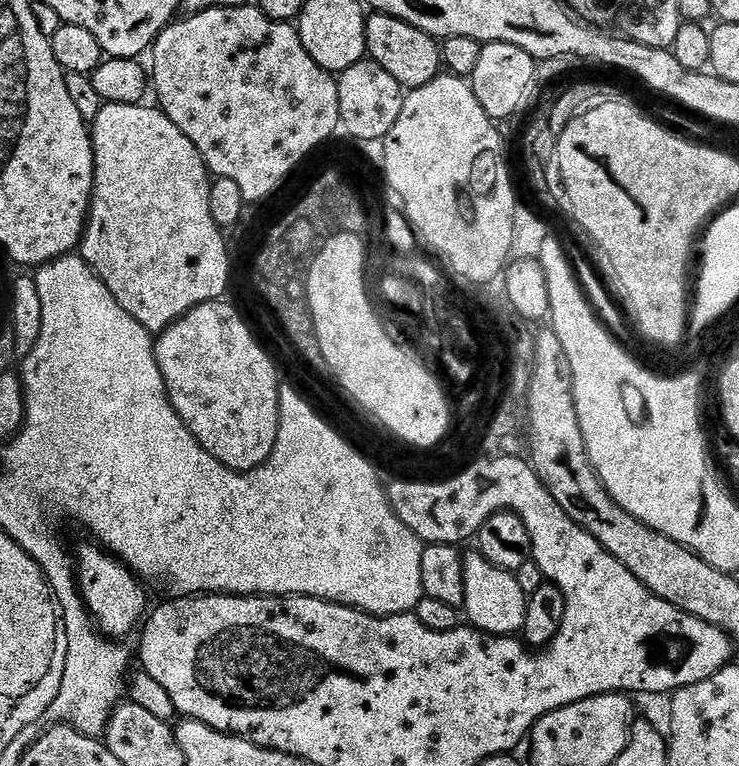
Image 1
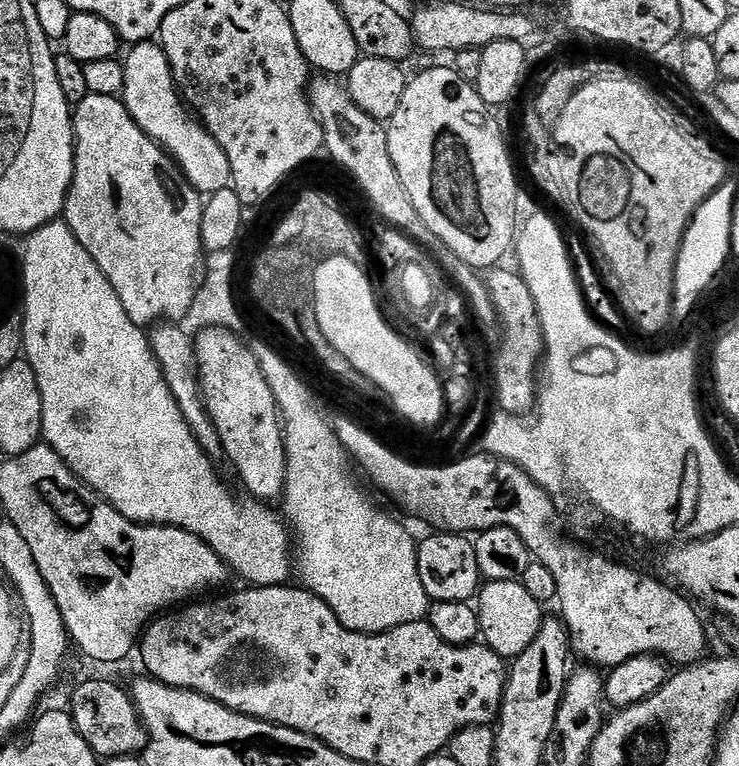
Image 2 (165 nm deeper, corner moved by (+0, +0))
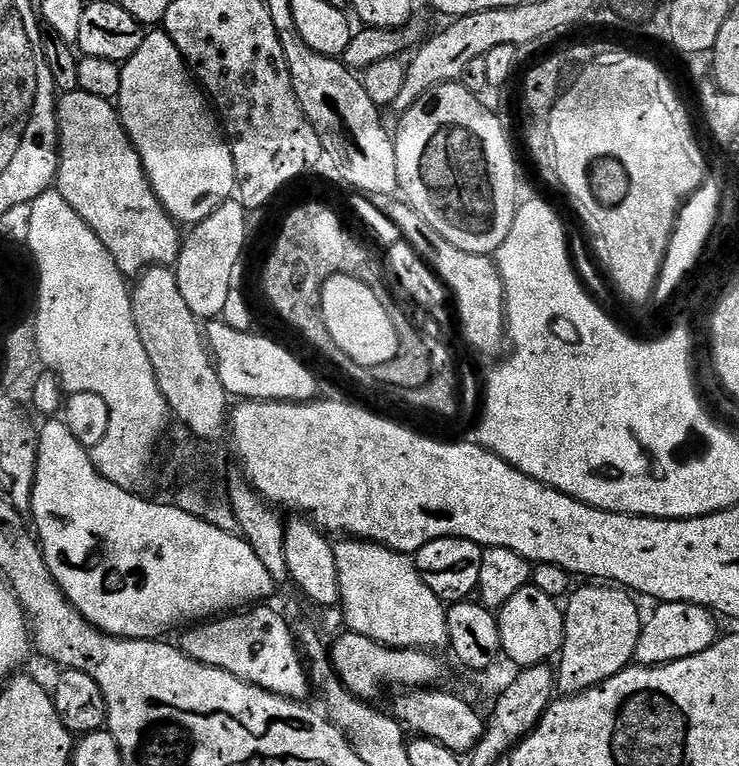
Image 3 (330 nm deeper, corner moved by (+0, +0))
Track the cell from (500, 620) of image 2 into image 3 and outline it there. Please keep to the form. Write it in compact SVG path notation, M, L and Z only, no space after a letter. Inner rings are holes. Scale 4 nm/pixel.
M529 582L506 602L498 610L498 619L500 621L500 651L508 655L517 663L519 668L533 668L535 664L548 664L549 661L559 653L562 642L564 641L564 609L557 601L550 598L550 594L542 594L536 585Z

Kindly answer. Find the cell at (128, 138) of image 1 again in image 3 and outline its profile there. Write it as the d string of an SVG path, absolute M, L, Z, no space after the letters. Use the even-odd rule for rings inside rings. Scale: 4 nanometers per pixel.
M79 90L63 93L56 106L56 121L60 131L60 165L56 171L55 191L60 192L62 198L74 206L78 218L98 234L120 273L125 278L135 278L147 268L175 265L182 245L181 229L156 197L144 172L144 163L140 161L138 150L132 145L113 101L94 98L94 94Z

